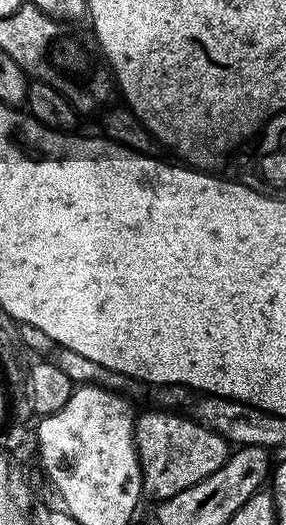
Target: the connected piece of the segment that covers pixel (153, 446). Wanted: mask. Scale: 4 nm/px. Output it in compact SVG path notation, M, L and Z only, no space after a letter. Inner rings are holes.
M148 411L136 416L136 452L140 458L144 495L163 501L222 469L230 454L230 444L223 435L204 427L195 418L171 415L168 411Z

